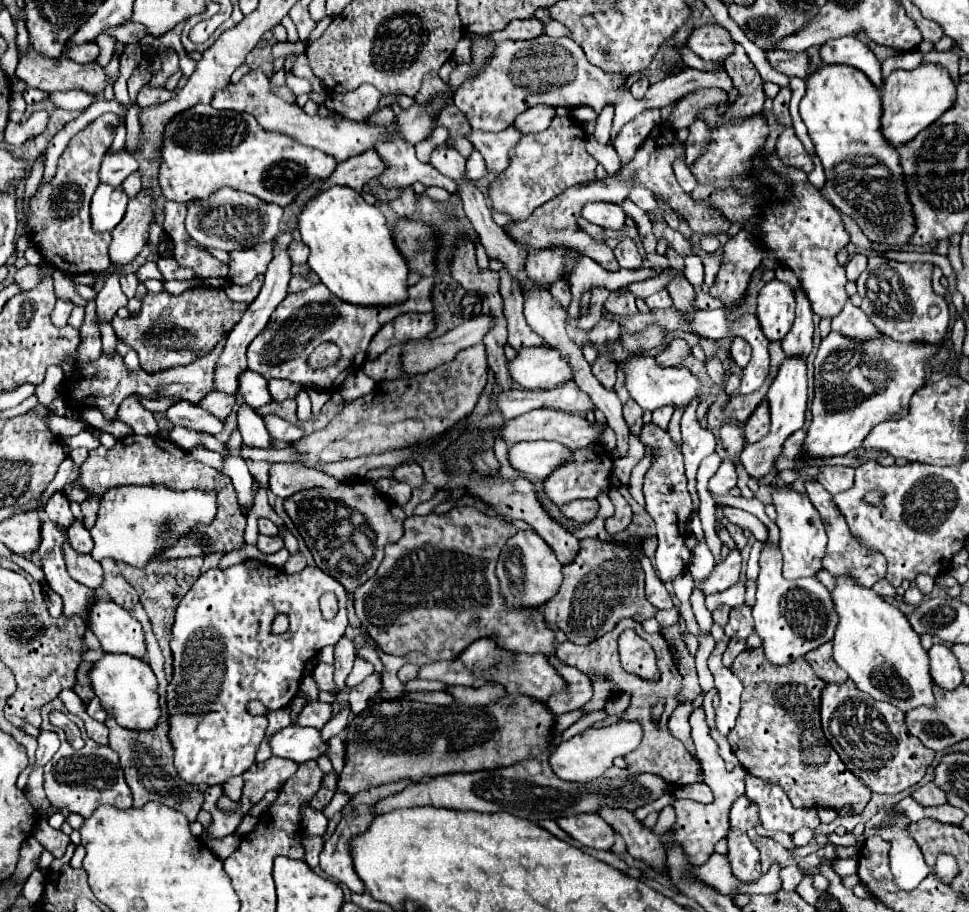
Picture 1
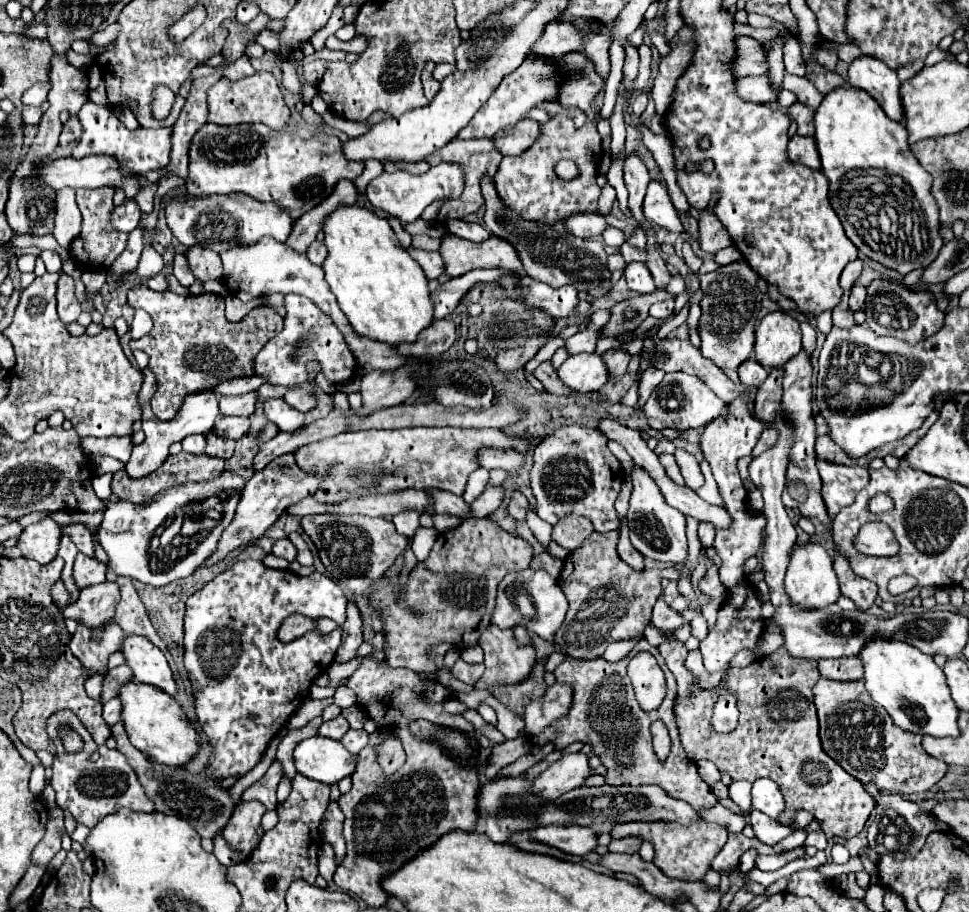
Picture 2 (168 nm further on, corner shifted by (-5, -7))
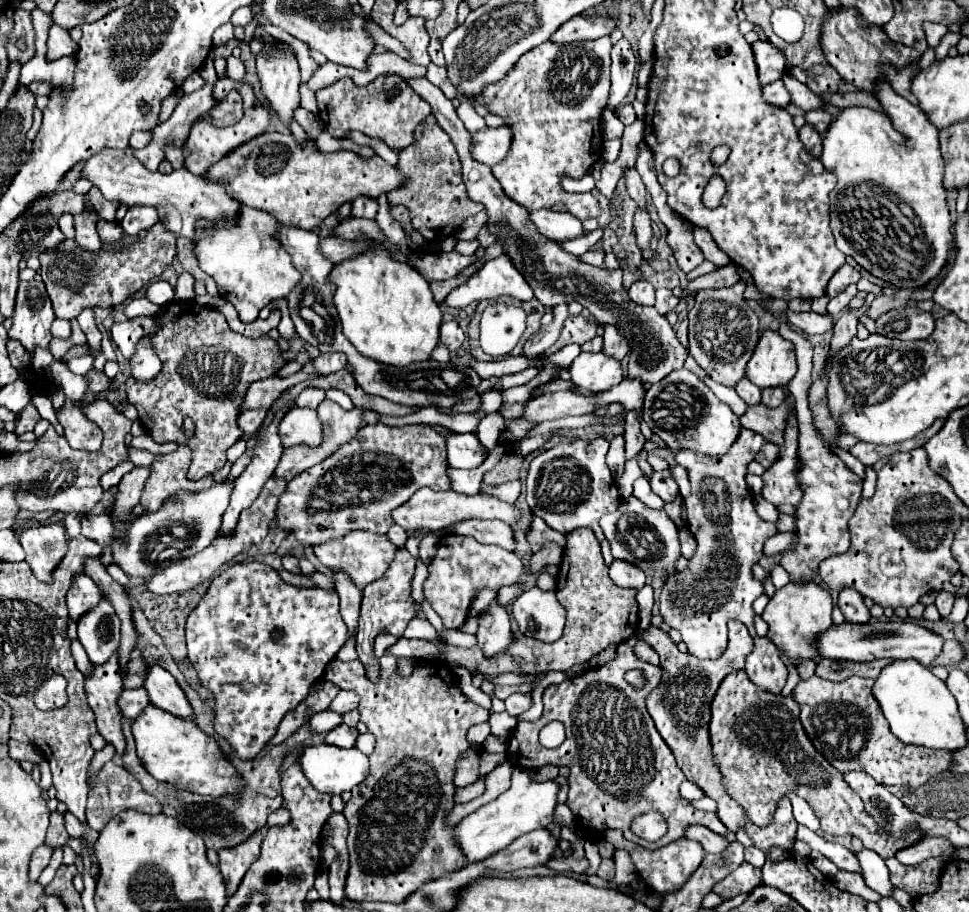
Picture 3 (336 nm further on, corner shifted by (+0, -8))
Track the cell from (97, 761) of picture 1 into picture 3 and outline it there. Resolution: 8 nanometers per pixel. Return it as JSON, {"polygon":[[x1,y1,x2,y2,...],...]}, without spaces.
{"polygon":[[109,761,101,773,97,775,95,785,89,791,89,801,87,801,87,823,89,827,93,827,95,831,101,831,115,815,119,815,121,811,127,809,135,809,141,813,149,813,149,815,157,815,161,813,161,803,157,803,157,799,153,799,153,795,145,793,141,783,137,783,137,779,123,769,121,765,117,765,115,761]]}

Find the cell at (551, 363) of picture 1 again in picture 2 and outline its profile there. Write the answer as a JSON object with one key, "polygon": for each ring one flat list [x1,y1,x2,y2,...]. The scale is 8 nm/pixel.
{"polygon":[[574,354,556,370,560,382,576,392,600,390,608,382,608,370,598,354]]}

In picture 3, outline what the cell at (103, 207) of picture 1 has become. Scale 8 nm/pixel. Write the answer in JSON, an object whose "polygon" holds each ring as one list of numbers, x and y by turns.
{"polygon":[[133,205,129,207,125,219,121,221,121,227,127,235,135,237,141,229,151,229,155,223,161,221,161,215,157,213,155,207,145,207,145,205]]}

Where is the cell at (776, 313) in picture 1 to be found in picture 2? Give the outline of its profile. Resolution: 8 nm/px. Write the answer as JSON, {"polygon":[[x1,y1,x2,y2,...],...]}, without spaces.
{"polygon":[[784,310,768,312,756,328,754,358,766,366,782,366,802,348,800,322]]}

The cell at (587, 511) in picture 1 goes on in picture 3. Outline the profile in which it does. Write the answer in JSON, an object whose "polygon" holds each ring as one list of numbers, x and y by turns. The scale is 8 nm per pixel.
{"polygon":[[547,543,539,553,535,553,529,561,529,573,541,573,543,565,559,563,563,557,563,549,557,547,555,543]]}

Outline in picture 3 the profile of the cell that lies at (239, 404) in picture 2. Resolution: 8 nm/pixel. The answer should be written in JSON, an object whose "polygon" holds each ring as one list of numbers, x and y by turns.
{"polygon":[[303,371,295,373,295,375,289,375,289,377,269,377,269,379,261,379,261,381,255,381,251,383,247,395,245,395,245,401,243,401,243,409,257,409,257,407,271,407,279,397,281,393,285,393,289,387,305,381,307,375]]}

